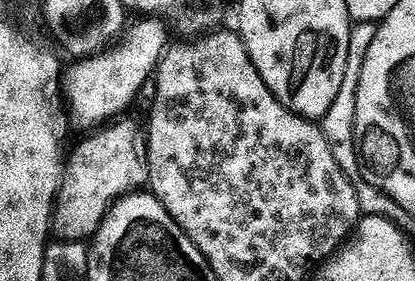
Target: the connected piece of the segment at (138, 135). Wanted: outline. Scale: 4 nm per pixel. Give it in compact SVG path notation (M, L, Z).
M130 115L111 120L83 137L86 138L75 149L73 146L62 186L54 202L52 233L59 242L89 242L98 234L98 228L113 205L123 197L139 192L150 179L146 150L140 147L144 129Z

